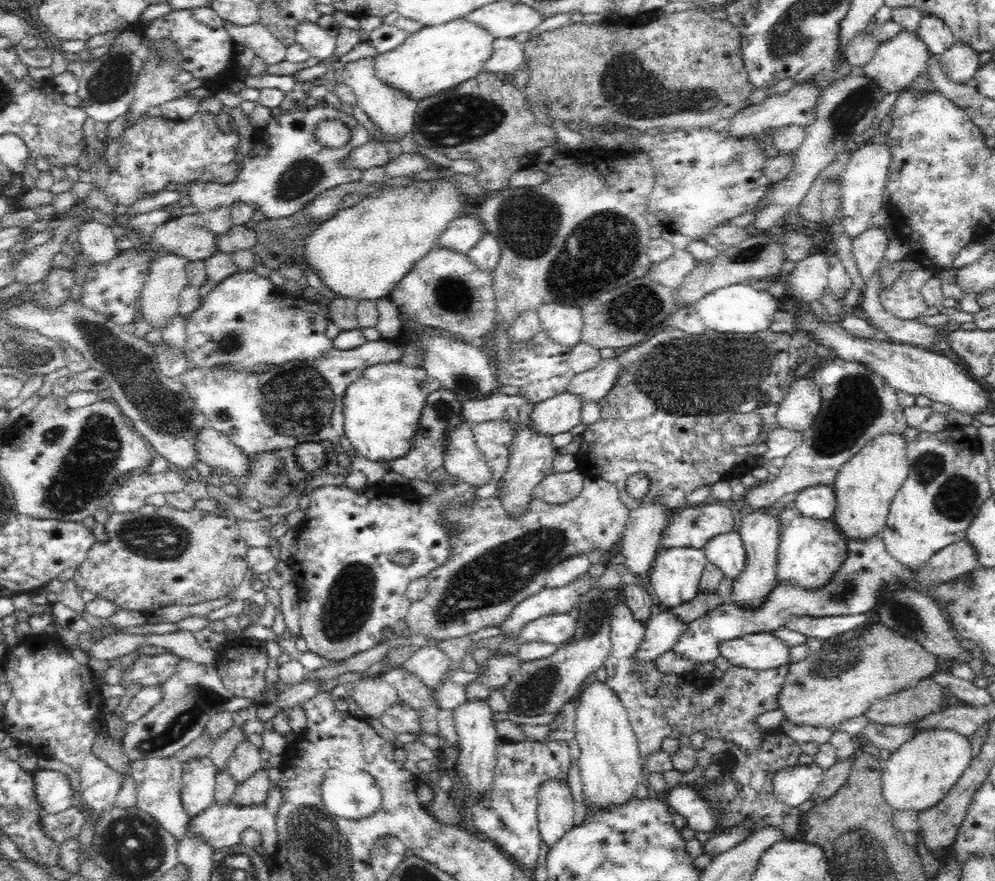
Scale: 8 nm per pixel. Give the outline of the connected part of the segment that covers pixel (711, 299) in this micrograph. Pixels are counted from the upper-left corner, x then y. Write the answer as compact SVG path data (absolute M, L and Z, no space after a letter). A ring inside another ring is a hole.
M734 284L707 294L694 307L705 322L706 328L712 331L754 334L769 329L773 314L778 310L778 299L767 290L762 291L749 284Z

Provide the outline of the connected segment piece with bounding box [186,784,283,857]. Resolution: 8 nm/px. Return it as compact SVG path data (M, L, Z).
M277 784L271 787L266 800L264 800L262 804L241 806L230 802L230 804L220 806L215 802L210 808L207 808L204 812L201 812L191 820L188 826L188 832L186 832L186 837L196 837L200 839L200 841L205 842L214 852L218 852L218 850L222 850L222 848L230 848L230 846L239 844L242 832L246 829L252 829L262 836L264 852L273 857L277 851L277 844L279 841L276 820L282 801L283 796L281 789Z

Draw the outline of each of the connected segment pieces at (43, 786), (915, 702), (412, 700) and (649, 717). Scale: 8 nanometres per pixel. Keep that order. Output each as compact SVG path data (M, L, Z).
M39 768L32 773L35 793L44 813L56 814L72 806L74 790L66 774Z
M931 677L920 680L916 686L876 701L863 716L870 723L901 726L917 723L944 706L943 687Z
M398 666L380 676L394 686L399 698L418 714L420 727L424 734L436 735L439 729L437 722L439 710L434 706L433 694L428 691L426 683L422 683L418 674L414 676L405 668Z
M623 601L616 603L611 618L611 652L608 654L603 666L607 670L606 685L620 697L622 705L626 708L636 739L638 740L639 756L643 767L646 758L661 749L664 738L679 738L681 735L690 736L696 732L704 733L707 738L716 738L723 742L738 744L747 754L758 750L764 742L763 736L768 731L760 731L753 721L760 715L777 710L778 698L783 690L789 664L783 664L768 670L752 670L731 665L722 679L712 674L710 677L696 674L695 670L684 672L682 676L664 676L656 667L655 662L638 662L633 656L644 640L646 624L636 620L628 605Z

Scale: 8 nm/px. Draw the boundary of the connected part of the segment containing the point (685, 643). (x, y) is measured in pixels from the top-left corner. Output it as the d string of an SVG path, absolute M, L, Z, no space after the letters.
M879 534L869 536L864 540L847 539L846 548L848 549L846 560L840 564L834 578L822 588L802 590L791 584L782 584L776 576L776 586L760 608L736 606L727 599L722 606L688 623L678 642L673 646L674 652L692 662L714 662L721 655L719 651L721 640L732 640L745 634L770 633L773 630L785 628L784 623L791 616L823 617L864 614L874 610L878 602L884 599L884 596L880 595L888 592L886 586L889 586L890 582L898 584L898 582L910 582L910 580L914 582L915 580L915 571L902 566L893 556L890 556Z

